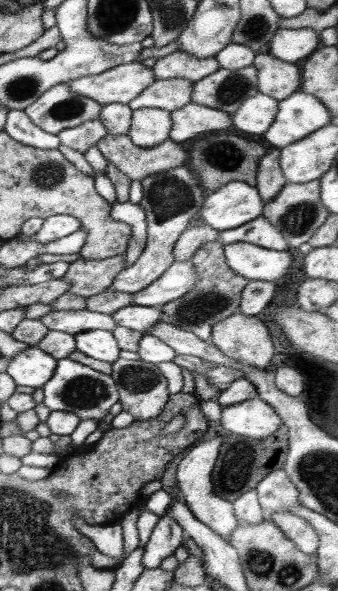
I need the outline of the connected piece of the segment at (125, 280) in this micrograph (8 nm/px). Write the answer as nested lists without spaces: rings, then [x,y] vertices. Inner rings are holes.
[[[178,166],[163,171],[161,174],[144,176],[143,199],[140,205],[147,217],[147,242],[142,246],[140,257],[132,264],[126,265],[116,276],[110,289],[127,294],[136,293],[157,280],[174,261],[173,246],[180,234],[189,226],[190,220],[198,216],[202,207],[204,189],[200,187],[194,173],[186,166]]]

